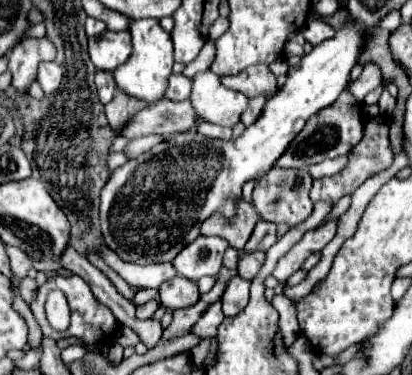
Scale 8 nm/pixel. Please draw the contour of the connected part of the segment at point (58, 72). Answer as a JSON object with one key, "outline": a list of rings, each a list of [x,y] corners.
{"outline":[[[52,61],[52,63],[42,63],[38,69],[38,77],[36,81],[42,85],[44,95],[50,95],[54,91],[60,89],[62,83],[62,69]]]}

